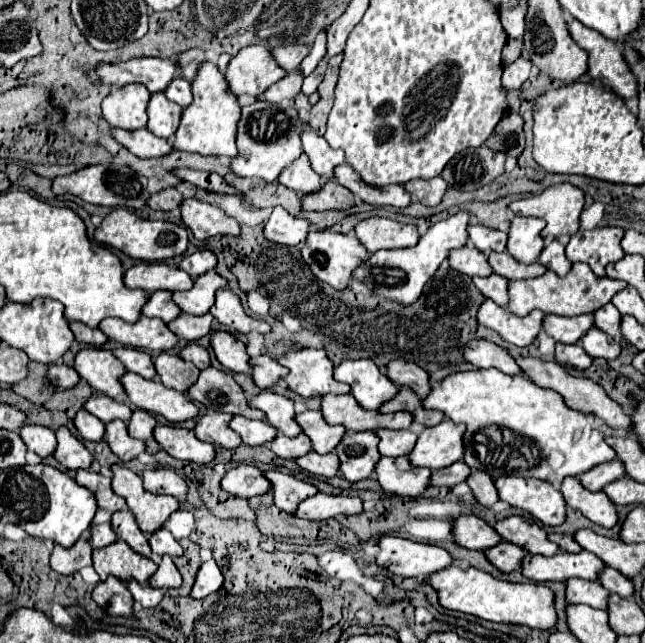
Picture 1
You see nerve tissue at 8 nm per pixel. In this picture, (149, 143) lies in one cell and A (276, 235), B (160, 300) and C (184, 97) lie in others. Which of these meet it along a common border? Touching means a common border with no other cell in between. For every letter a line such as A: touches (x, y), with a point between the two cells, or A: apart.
A: apart
B: apart
C: apart

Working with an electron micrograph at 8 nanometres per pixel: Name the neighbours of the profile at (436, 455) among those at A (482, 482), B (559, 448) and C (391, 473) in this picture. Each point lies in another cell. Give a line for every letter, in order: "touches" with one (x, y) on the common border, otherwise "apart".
A: apart
B: touches (463, 434)
C: touches (416, 466)

